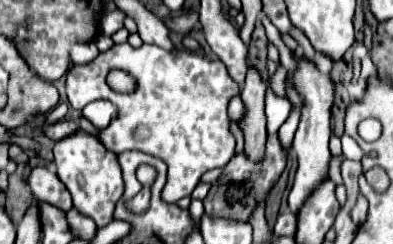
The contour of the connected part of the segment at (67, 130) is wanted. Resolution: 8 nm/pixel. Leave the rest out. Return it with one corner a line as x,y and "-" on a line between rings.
58,121
58,123
50,125
50,127
44,127
44,131
46,131
46,135
48,135
50,139
60,141
60,139
70,137
72,133
76,133
76,131
78,131
78,125
76,125
74,121

